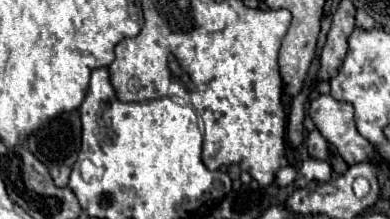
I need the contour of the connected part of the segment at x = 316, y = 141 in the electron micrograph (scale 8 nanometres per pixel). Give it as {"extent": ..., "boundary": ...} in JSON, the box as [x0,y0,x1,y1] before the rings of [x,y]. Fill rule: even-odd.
{"extent":[307,130,327,160],"boundary":[[[317,130],[309,132],[307,150],[309,150],[309,156],[313,156],[315,160],[327,160],[327,140]]]}

